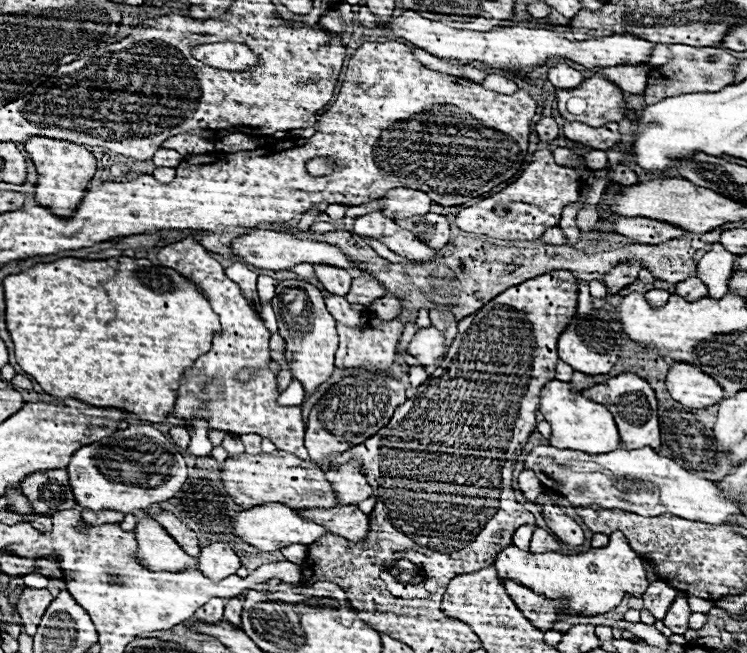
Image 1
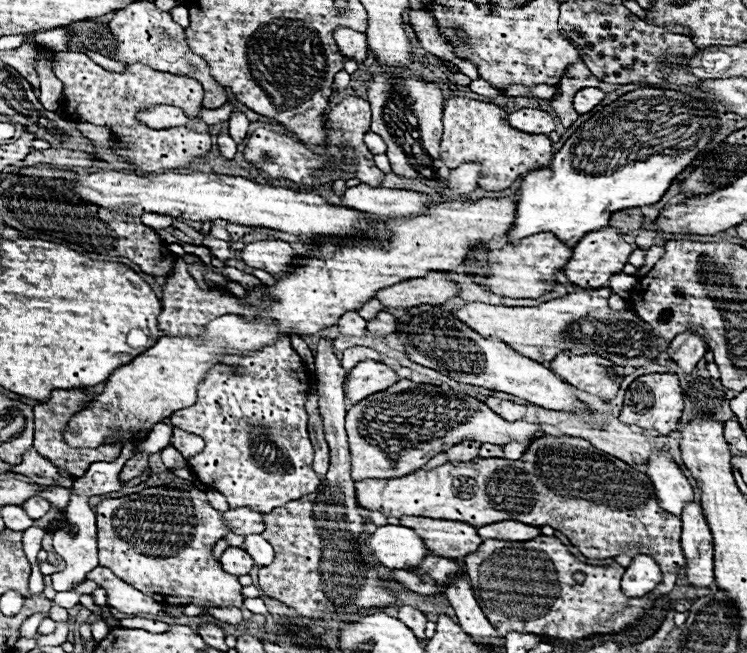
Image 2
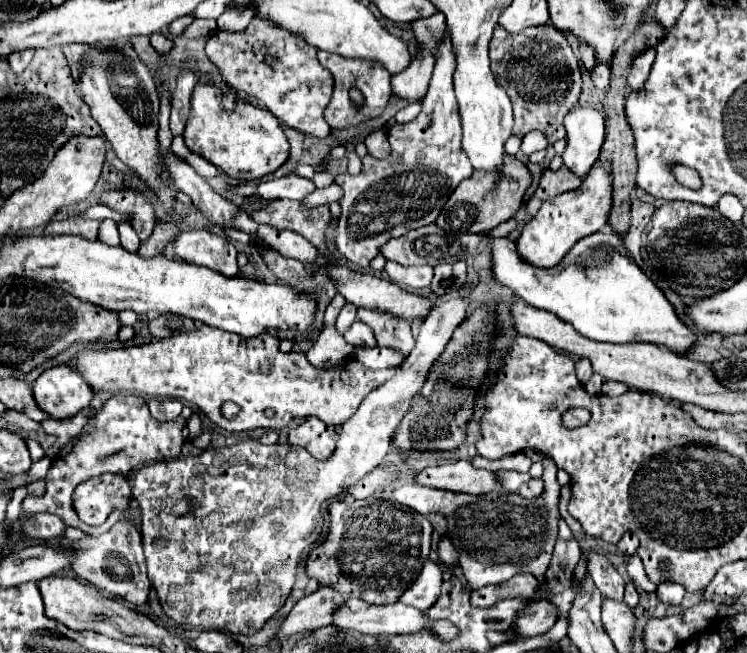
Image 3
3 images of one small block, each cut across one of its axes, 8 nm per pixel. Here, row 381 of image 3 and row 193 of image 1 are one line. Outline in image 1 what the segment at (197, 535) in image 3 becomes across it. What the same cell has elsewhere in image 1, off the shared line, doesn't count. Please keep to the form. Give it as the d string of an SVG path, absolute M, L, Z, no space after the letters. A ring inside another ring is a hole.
M394 188L384 198L380 198L380 202L384 204L382 212L390 218L420 216L430 212L430 206L432 206L430 196L414 188Z

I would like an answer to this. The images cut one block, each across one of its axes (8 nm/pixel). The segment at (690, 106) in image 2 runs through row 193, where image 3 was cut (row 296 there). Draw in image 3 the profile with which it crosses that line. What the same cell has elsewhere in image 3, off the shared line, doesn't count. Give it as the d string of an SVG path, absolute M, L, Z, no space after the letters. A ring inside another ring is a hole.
M596 232L582 238L554 268L542 270L520 262L516 244L508 238L488 238L492 246L494 276L516 296L534 308L552 312L574 326L582 336L596 342L628 344L650 342L666 346L670 352L686 356L698 344L692 330L678 318L664 292L640 270L630 256L622 236L616 232Z

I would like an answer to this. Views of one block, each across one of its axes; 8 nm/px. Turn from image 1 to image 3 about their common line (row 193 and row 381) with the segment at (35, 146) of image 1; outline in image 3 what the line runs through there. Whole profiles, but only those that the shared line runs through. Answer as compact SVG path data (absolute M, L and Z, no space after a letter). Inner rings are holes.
M60 364L44 370L32 386L36 404L52 418L70 418L90 406L92 388L74 372L72 364Z

